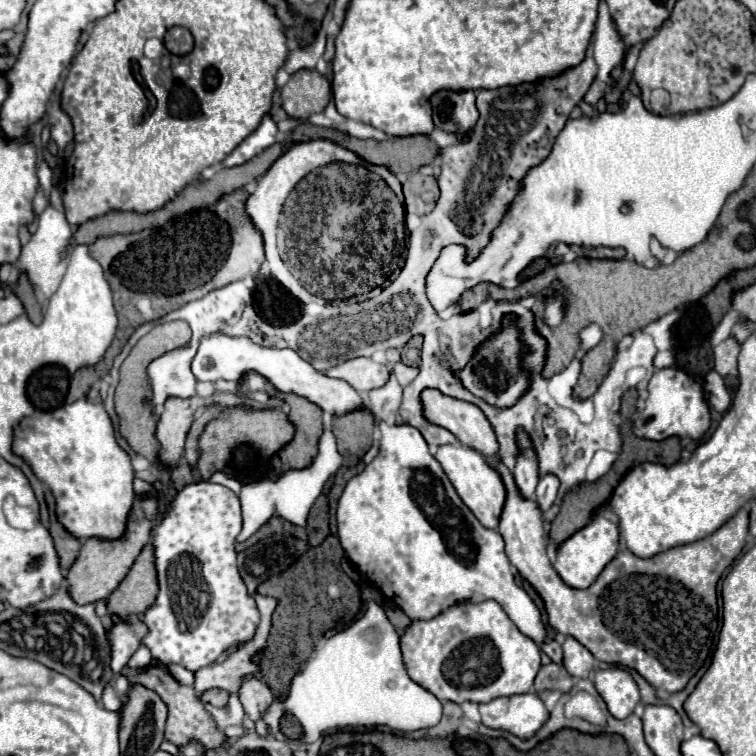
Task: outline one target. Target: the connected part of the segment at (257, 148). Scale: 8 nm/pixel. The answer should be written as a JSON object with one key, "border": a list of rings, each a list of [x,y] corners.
{"border":[[[266,114],[260,126],[230,156],[226,156],[224,166],[240,166],[250,158],[254,158],[256,154],[260,154],[262,150],[266,150],[268,146],[272,146],[276,140],[278,140],[278,126],[272,120],[272,116]]]}

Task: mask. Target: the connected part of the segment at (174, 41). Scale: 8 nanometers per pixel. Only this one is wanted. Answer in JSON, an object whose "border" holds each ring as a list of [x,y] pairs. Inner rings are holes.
{"border":[[[170,28],[164,36],[164,46],[176,54],[176,56],[186,56],[188,52],[194,50],[194,38],[190,34],[190,30],[186,28]]]}

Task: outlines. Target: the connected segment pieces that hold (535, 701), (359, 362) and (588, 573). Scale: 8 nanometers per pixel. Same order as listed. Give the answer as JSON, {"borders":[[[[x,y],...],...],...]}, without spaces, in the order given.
{"borders":[[[[536,694],[496,698],[480,704],[482,722],[490,728],[508,730],[520,738],[530,738],[548,720],[548,710]]],[[[354,358],[342,362],[324,372],[330,378],[338,378],[348,382],[358,392],[368,392],[372,388],[380,388],[388,380],[388,368],[384,364],[376,364],[370,358]]],[[[594,516],[594,520],[580,532],[570,536],[564,544],[556,548],[556,572],[572,588],[588,588],[600,576],[600,572],[614,560],[620,548],[620,530],[616,524],[604,516]]]]}

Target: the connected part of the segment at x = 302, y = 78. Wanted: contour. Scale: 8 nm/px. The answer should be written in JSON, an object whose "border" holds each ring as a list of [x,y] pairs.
{"border":[[[300,70],[290,76],[280,92],[282,110],[290,118],[308,118],[330,102],[330,84],[316,70]]]}

